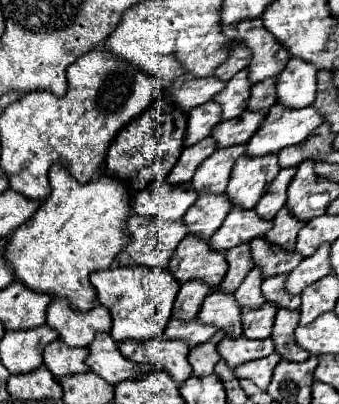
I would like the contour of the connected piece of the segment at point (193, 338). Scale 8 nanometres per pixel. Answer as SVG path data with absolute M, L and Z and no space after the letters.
M170 319L166 329L164 329L164 335L168 339L178 339L178 341L184 341L188 343L190 347L196 347L200 343L206 343L212 335L216 333L214 327L210 325L198 325L198 321L178 321L178 319Z

